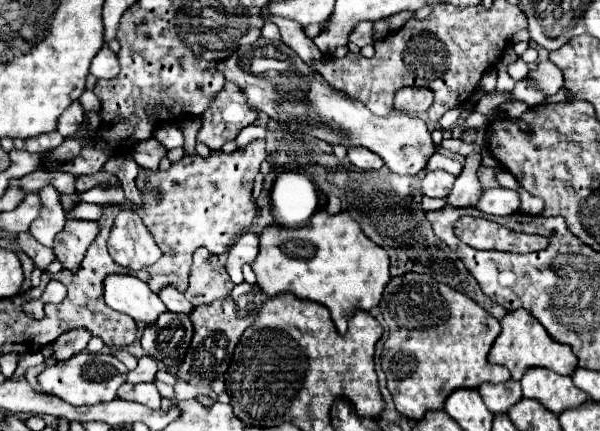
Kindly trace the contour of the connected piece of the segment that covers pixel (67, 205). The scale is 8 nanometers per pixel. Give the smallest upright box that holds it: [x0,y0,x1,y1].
[60,192,80,216]

